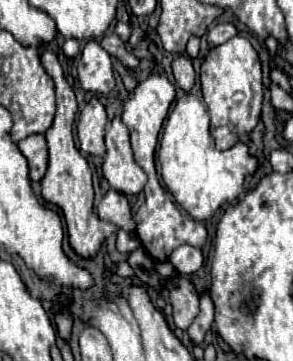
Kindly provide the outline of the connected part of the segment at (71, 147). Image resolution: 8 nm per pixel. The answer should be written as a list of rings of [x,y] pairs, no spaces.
[[[51,49],[41,51],[41,63],[43,63],[47,75],[53,79],[55,91],[57,91],[57,113],[55,113],[53,125],[45,131],[45,139],[49,145],[49,169],[45,173],[45,177],[41,179],[41,195],[45,201],[55,203],[63,209],[71,247],[81,257],[93,257],[101,249],[101,243],[105,241],[105,237],[109,237],[113,231],[117,231],[117,227],[113,223],[101,221],[93,211],[92,172],[89,169],[89,163],[79,155],[79,151],[73,143],[73,121],[75,121],[75,113],[77,113],[77,101],[75,101],[73,88],[67,83],[65,75],[63,75],[63,67]]]

